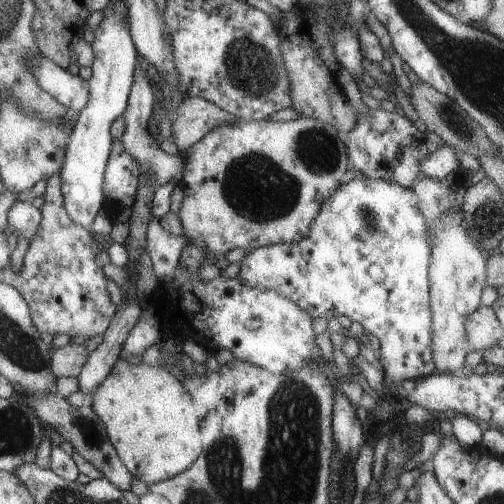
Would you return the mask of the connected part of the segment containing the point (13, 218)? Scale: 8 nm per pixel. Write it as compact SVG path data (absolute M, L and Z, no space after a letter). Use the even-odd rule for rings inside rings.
M17 200L9 210L7 229L15 234L18 232L19 234L22 233L29 240L30 244L32 238L38 233L42 220L43 211L41 208L35 208L31 203Z

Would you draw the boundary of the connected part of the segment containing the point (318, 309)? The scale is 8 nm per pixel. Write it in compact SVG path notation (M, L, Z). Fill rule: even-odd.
M362 176L355 178L348 183L343 183L320 207L320 213L315 217L312 227L307 235L300 241L275 243L266 247L247 252L243 260L239 263L239 277L247 288L263 289L276 292L283 295L286 299L292 300L301 307L312 319L317 318L333 318L336 314L343 314L351 321L357 321L369 333L377 336L381 342L379 362L383 366L384 373L380 377L381 387L386 389L387 394L396 402L400 410L408 407L408 400L403 390L407 378L421 379L437 372L436 362L434 359L434 314L431 304L430 293L430 260L432 250L430 242L426 237L426 216L418 207L419 198L412 188L405 188L399 183L388 181L385 179L372 179L371 177Z

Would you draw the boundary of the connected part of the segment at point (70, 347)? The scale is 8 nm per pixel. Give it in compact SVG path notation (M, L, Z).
M69 343L53 350L50 367L57 378L61 376L78 377L82 373L83 367L87 364L90 354L85 344Z

